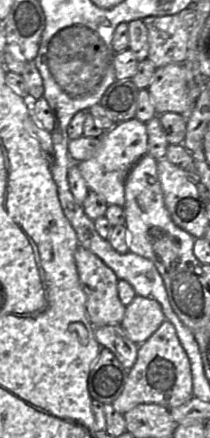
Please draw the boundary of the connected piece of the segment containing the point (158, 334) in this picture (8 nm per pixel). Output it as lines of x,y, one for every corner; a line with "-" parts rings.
166,319
144,343
139,345
136,362
129,369
124,389
111,405
121,414
139,404
158,404
169,410
185,404
193,397
189,358
178,339
175,327

